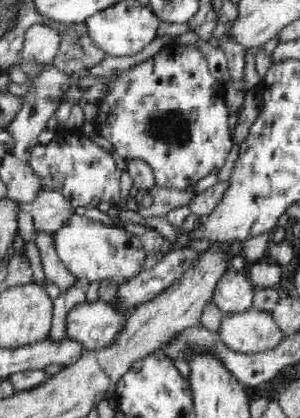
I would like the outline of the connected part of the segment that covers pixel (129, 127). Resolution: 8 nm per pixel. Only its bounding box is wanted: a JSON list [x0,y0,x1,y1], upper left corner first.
[94,44,233,189]

